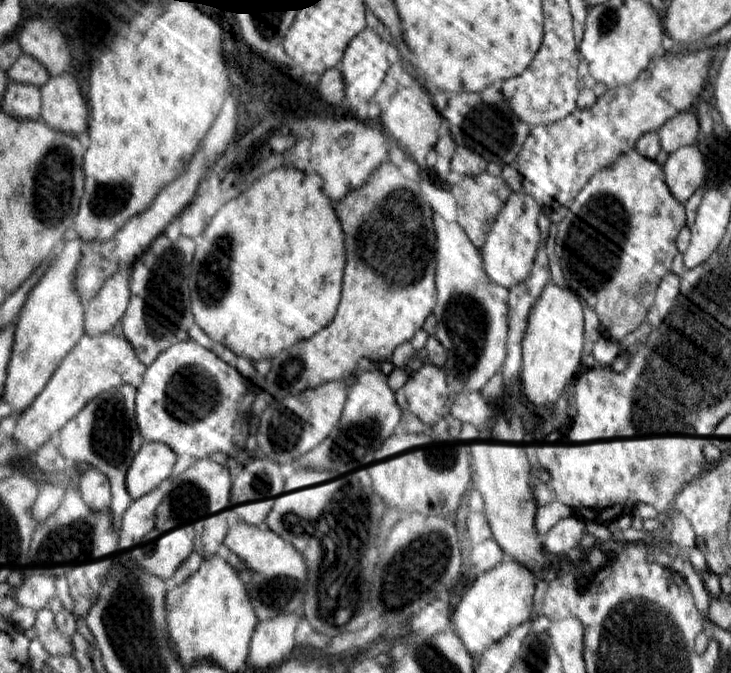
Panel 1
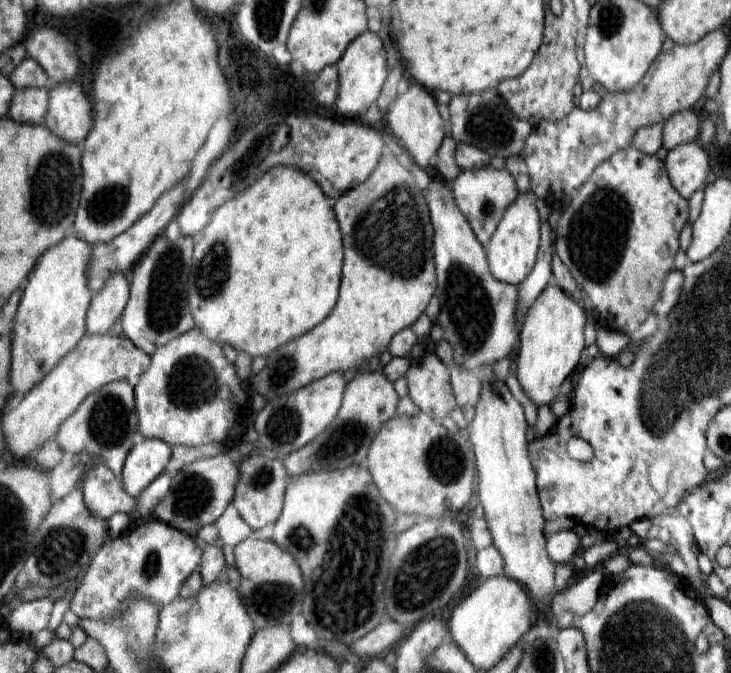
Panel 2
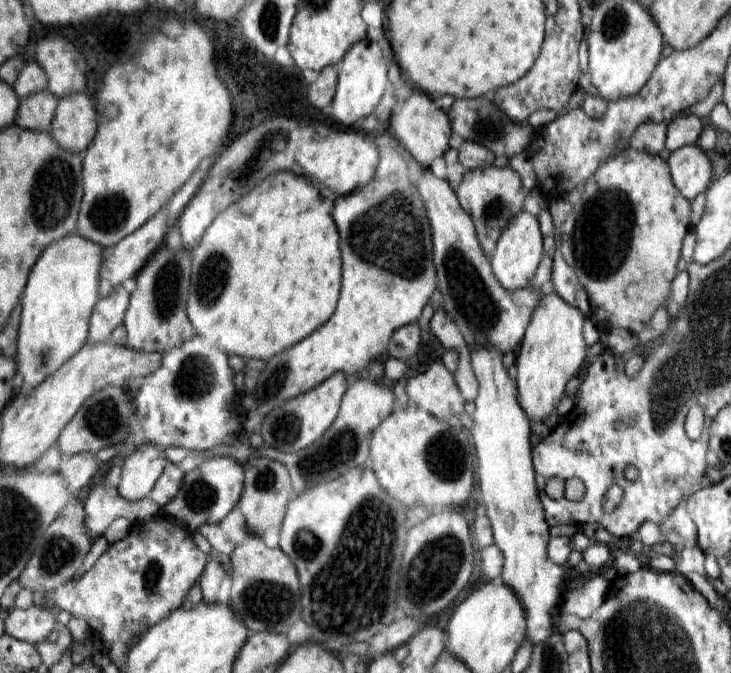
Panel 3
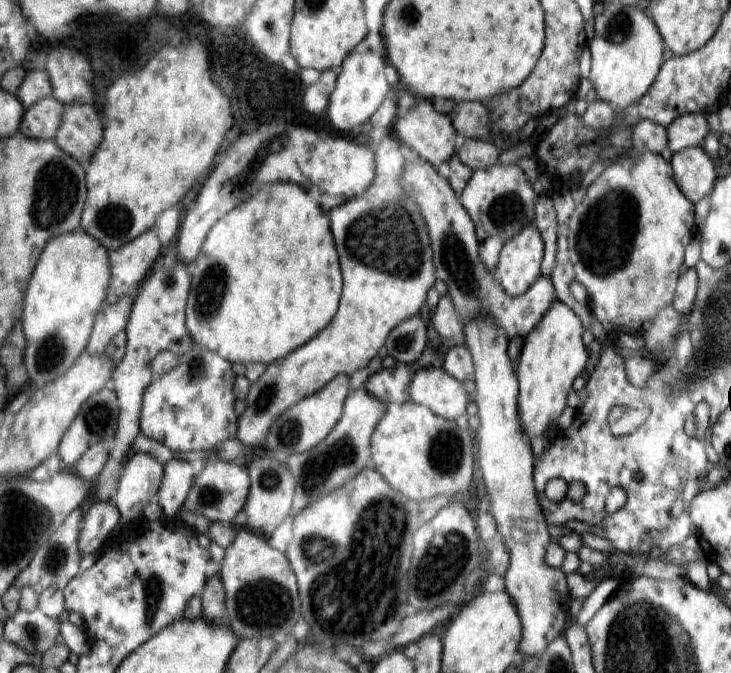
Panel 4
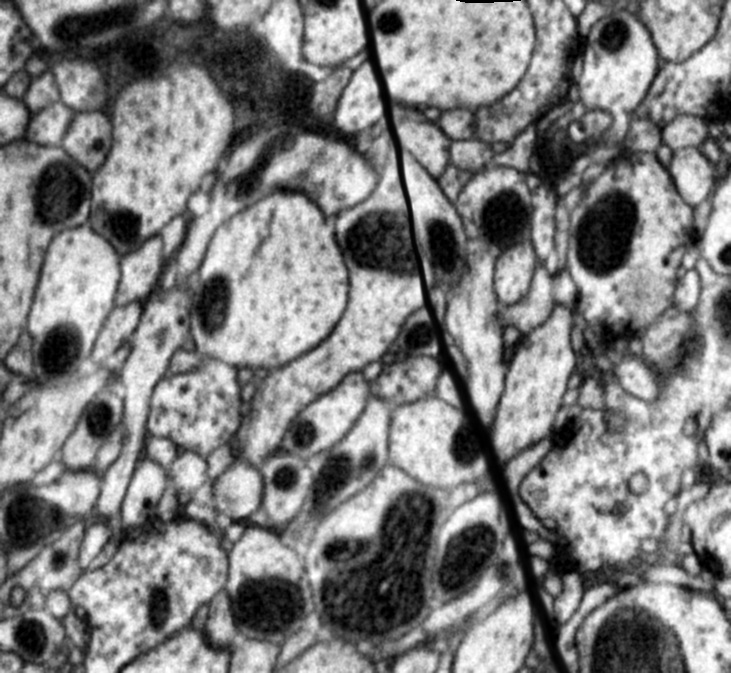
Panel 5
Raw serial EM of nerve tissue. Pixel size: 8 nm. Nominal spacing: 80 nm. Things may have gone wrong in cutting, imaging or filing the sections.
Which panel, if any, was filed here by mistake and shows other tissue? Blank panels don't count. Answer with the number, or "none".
none

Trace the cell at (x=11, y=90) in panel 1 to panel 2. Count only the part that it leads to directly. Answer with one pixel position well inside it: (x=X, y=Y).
(x=28, y=105)

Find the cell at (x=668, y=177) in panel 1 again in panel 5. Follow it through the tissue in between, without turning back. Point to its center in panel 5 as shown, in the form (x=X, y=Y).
(x=694, y=175)

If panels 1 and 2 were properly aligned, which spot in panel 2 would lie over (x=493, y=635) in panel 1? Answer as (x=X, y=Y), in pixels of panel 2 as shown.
(x=494, y=641)

